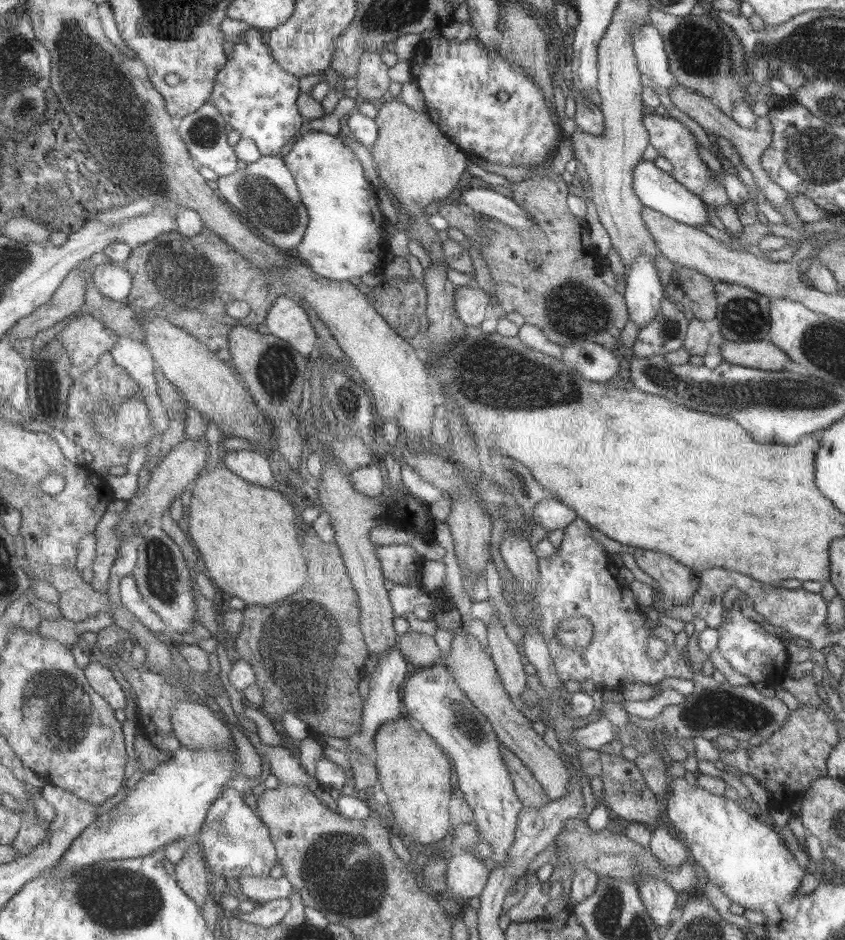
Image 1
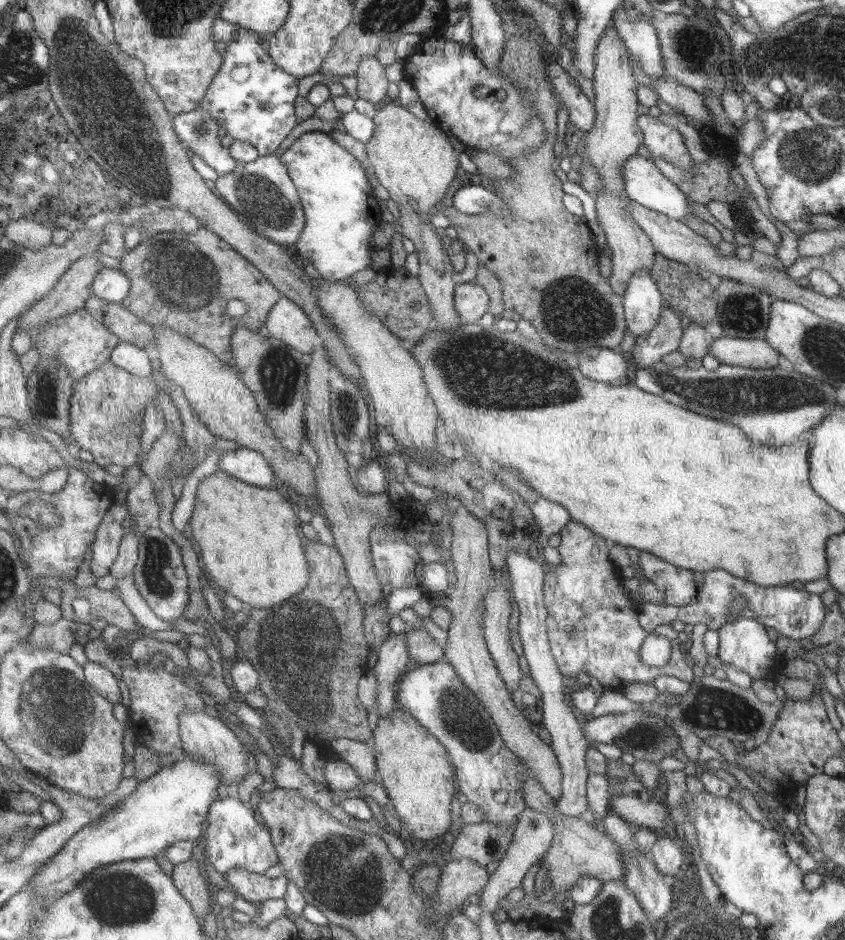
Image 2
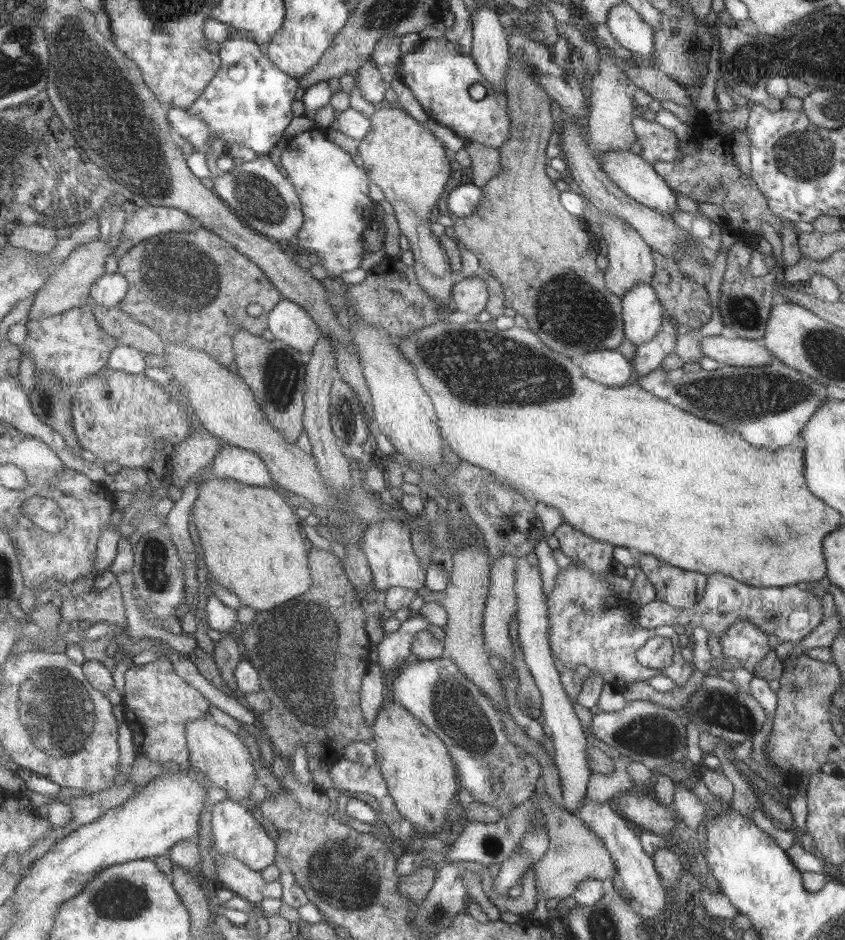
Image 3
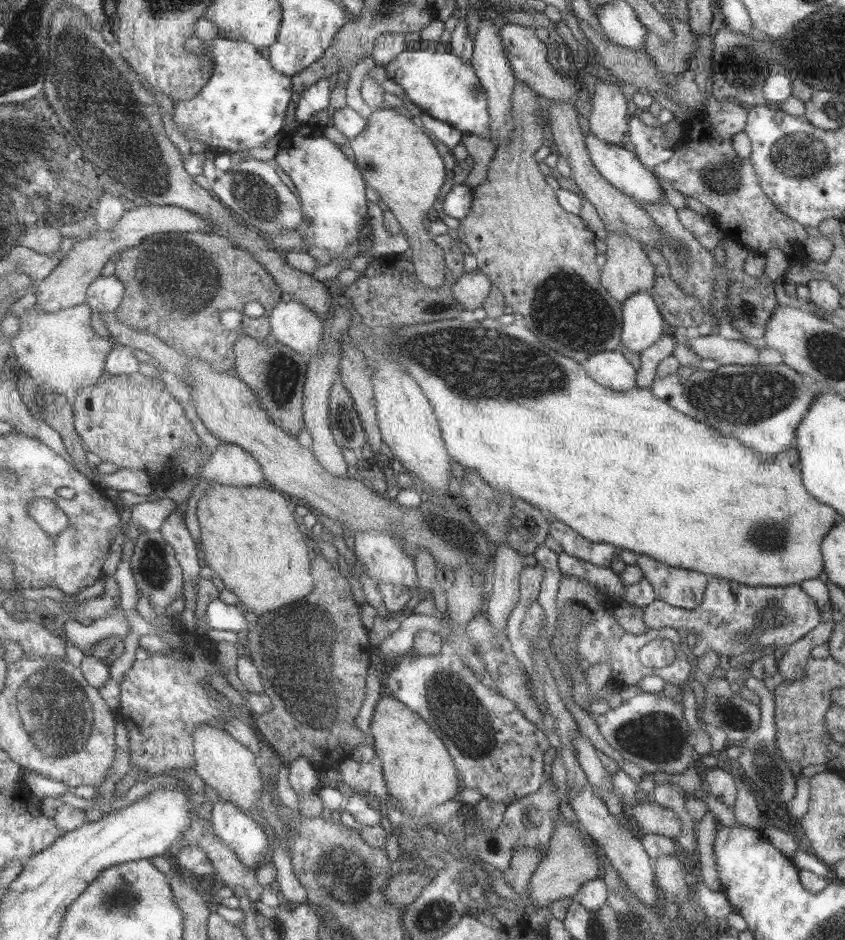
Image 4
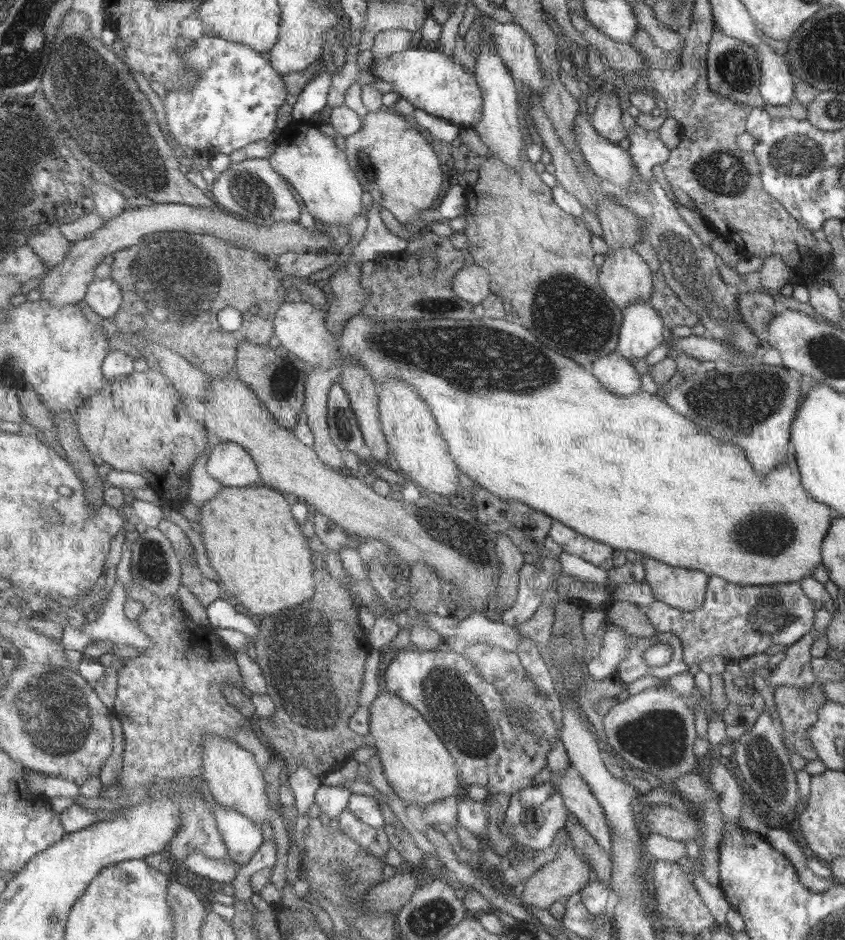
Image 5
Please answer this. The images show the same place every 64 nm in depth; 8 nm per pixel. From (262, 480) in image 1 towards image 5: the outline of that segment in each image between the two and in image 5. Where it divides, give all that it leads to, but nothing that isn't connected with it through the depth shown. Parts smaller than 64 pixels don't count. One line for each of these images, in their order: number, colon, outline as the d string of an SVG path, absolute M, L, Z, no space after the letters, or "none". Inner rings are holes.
2: M239 448L233 452L227 452L221 460L221 470L237 476L239 480L259 486L259 488L269 488L275 486L275 468L271 460L267 460L265 454L251 450L251 448Z
3: M225 446L215 458L213 472L207 478L233 480L255 488L275 488L269 464L257 452L241 446Z
4: M225 442L217 446L213 458L205 464L199 476L207 482L219 482L223 486L261 488L261 484L267 482L263 464L251 452Z
5: M235 442L215 444L207 470L215 482L231 488L255 488L263 480L255 456Z

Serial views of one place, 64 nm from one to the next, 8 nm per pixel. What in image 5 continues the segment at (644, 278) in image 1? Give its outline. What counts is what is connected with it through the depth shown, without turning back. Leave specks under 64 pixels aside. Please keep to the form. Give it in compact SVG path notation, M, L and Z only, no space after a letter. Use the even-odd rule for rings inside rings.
M637 300L623 310L625 320L621 328L619 350L627 360L645 358L649 352L665 344L665 320L649 300Z

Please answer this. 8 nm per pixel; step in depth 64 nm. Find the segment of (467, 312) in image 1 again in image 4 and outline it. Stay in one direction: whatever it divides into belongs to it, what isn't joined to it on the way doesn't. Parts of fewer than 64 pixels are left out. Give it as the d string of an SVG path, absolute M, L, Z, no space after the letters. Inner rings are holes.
M477 270L477 272L463 274L457 280L457 284L451 288L451 294L461 304L463 312L465 310L473 312L473 310L481 308L485 304L485 300L489 298L491 284L493 284L493 280L487 274L483 274L481 270Z

